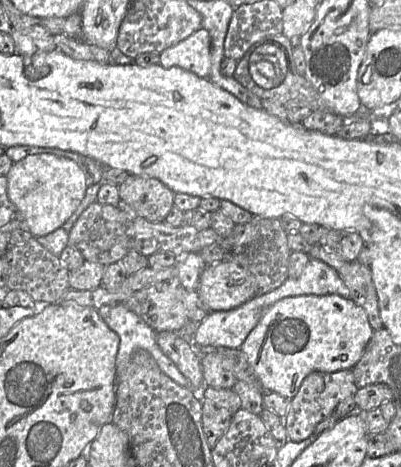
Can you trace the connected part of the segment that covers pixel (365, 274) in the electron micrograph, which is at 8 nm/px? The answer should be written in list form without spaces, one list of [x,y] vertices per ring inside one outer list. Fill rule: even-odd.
[[[354,260],[345,263],[340,270],[336,271],[348,287],[350,299],[365,310],[372,329],[378,330],[384,327],[370,267]]]

